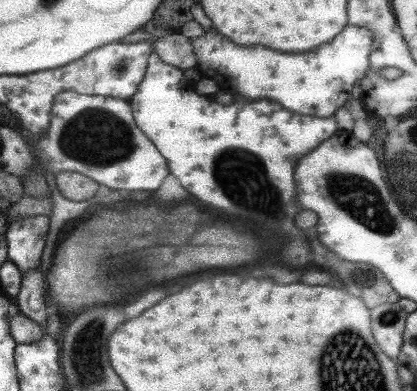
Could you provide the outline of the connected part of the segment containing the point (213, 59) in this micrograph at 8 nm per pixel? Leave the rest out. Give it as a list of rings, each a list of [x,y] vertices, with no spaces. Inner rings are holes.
[[[349,25],[329,43],[309,53],[279,53],[263,45],[235,45],[217,31],[191,38],[196,57],[196,69],[202,77],[213,79],[225,93],[251,101],[277,101],[291,113],[311,117],[333,117],[339,107],[351,99],[354,85],[369,71],[373,33],[365,27]]]

